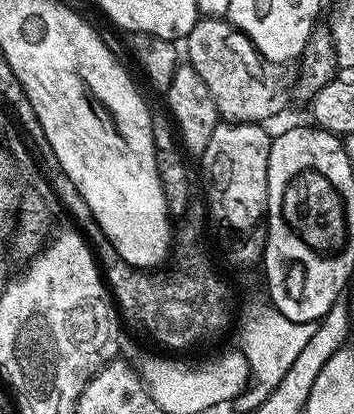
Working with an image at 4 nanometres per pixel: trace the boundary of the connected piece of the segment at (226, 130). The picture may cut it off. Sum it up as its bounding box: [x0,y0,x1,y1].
[199,121,273,234]

